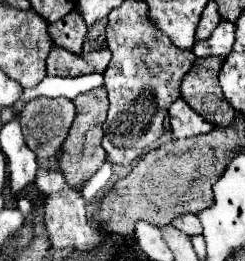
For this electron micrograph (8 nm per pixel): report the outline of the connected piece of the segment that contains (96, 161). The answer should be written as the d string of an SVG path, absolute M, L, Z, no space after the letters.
M96 88L96 90L90 90L82 96L78 96L74 100L76 104L76 118L74 118L74 124L68 132L68 138L64 140L62 148L60 148L60 154L58 154L58 162L60 162L60 174L64 176L66 184L72 188L72 190L82 190L84 182L88 182L96 172L98 168L106 162L106 152L102 148L102 124L106 120L106 112L108 112L108 94L104 88Z

